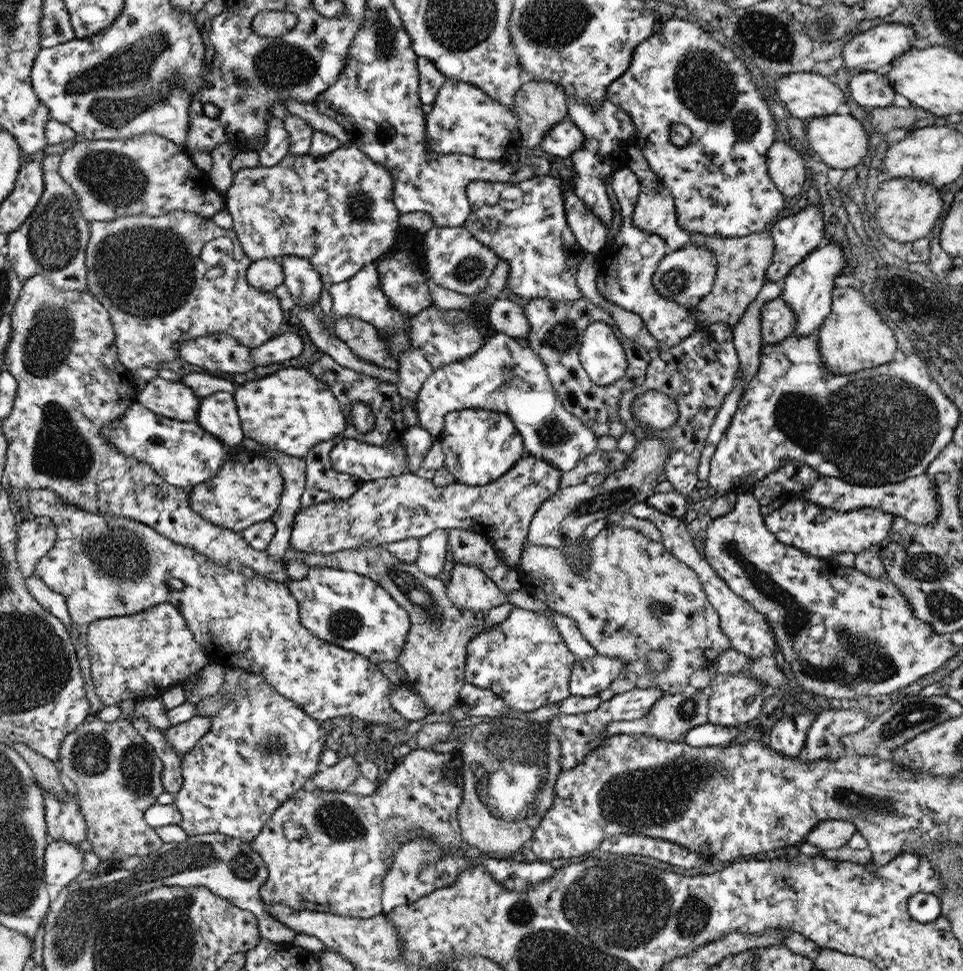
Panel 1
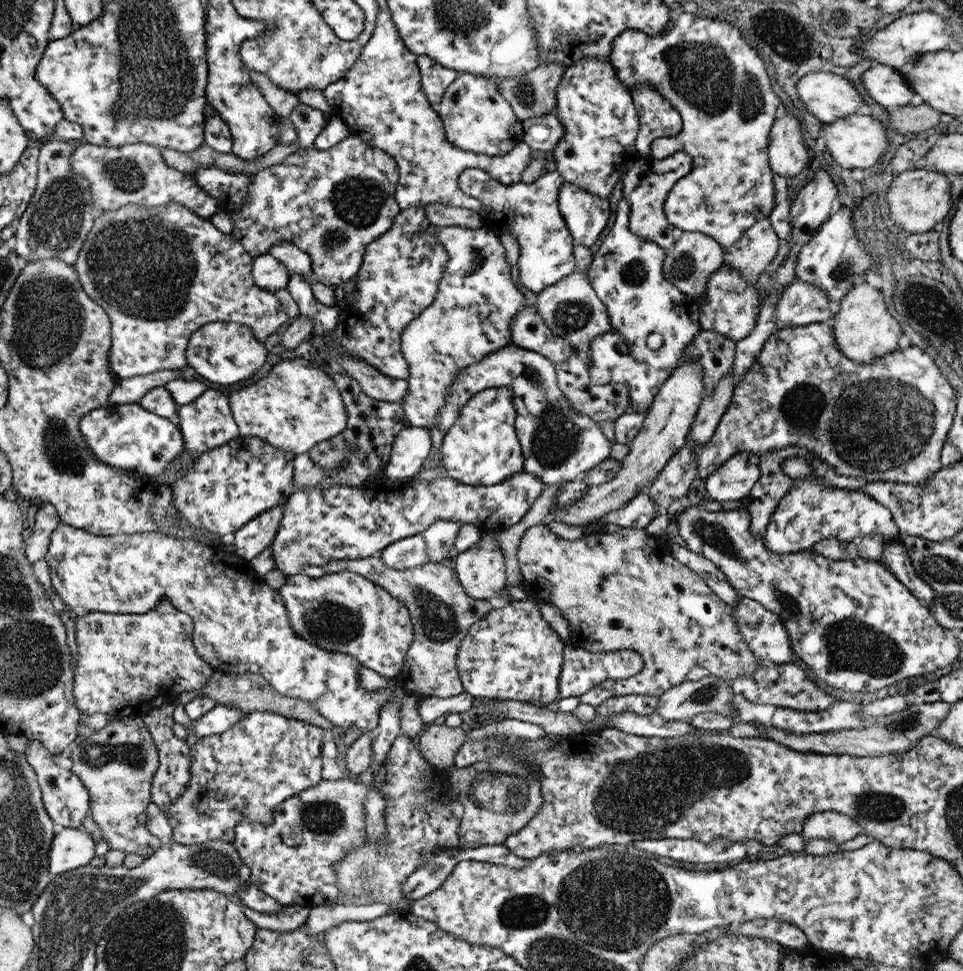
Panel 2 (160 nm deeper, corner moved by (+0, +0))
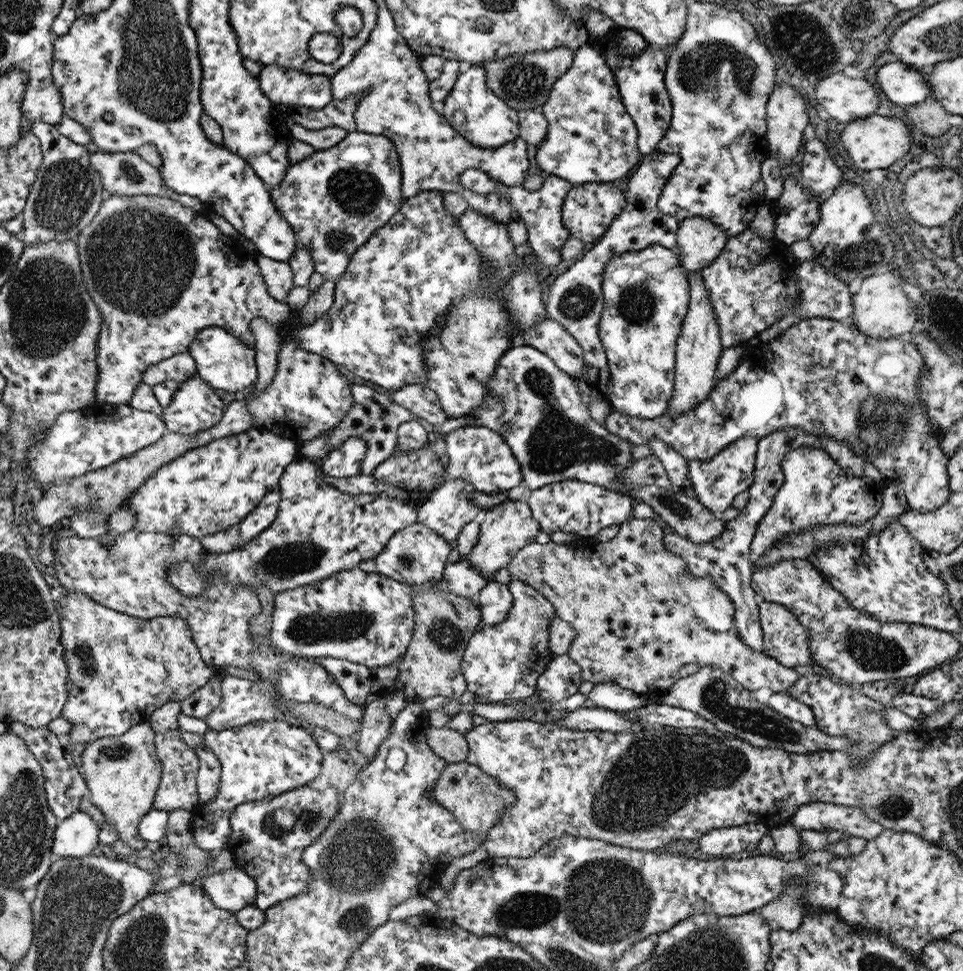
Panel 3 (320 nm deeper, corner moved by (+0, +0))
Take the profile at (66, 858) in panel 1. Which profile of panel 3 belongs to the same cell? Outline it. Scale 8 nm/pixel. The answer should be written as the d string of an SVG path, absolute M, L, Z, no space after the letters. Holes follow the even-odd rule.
M78 810L56 827L52 850L60 857L83 857L90 855L98 843L99 828L96 821L86 812Z

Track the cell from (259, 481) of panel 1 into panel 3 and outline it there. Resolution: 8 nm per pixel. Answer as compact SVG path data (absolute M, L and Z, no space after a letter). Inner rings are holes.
M256 429L213 439L208 445L188 450L180 458L156 469L130 498L126 498L125 504L129 504L134 512L132 529L167 535L171 530L179 530L180 535L198 539L207 539L215 533L229 533L230 528L242 524L248 513L272 490L279 490L282 473L286 472L299 454L300 446L294 441L282 438L278 433L260 432Z

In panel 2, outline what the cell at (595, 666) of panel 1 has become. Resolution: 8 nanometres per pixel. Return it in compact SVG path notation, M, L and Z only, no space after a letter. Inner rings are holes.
M568 643L563 650L561 673L558 679L558 699L580 697L591 688L600 685L608 678L617 682L634 678L643 667L642 656L633 650L617 650L616 652L588 652L582 648L575 648Z

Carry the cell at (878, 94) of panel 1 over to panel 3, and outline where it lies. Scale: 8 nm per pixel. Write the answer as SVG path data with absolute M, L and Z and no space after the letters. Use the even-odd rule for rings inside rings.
M902 61L884 63L876 73L878 86L884 92L886 98L891 100L894 105L900 107L910 107L920 104L928 98L932 98L930 86L928 86L929 74L923 72L921 68L904 64Z

